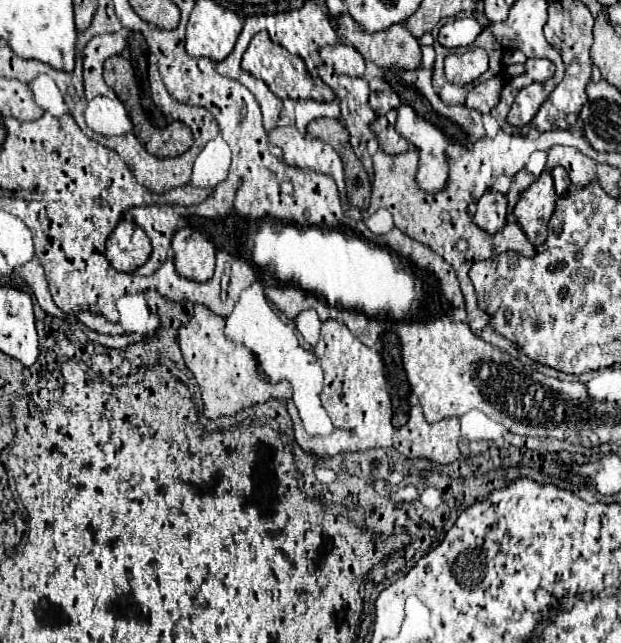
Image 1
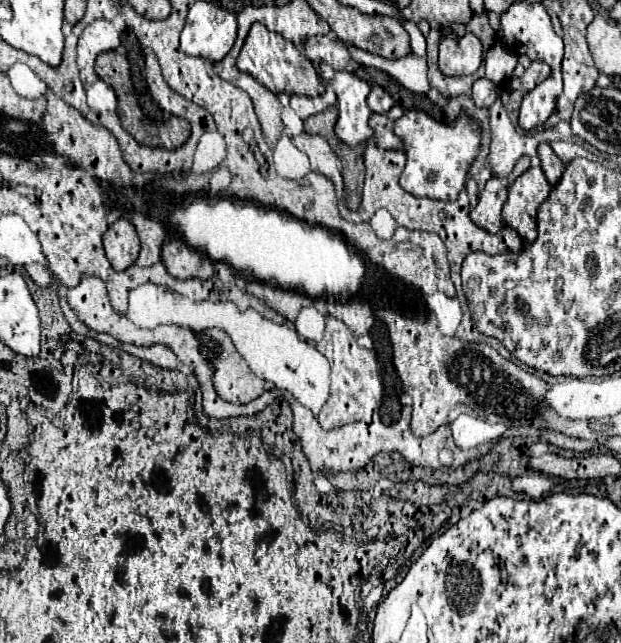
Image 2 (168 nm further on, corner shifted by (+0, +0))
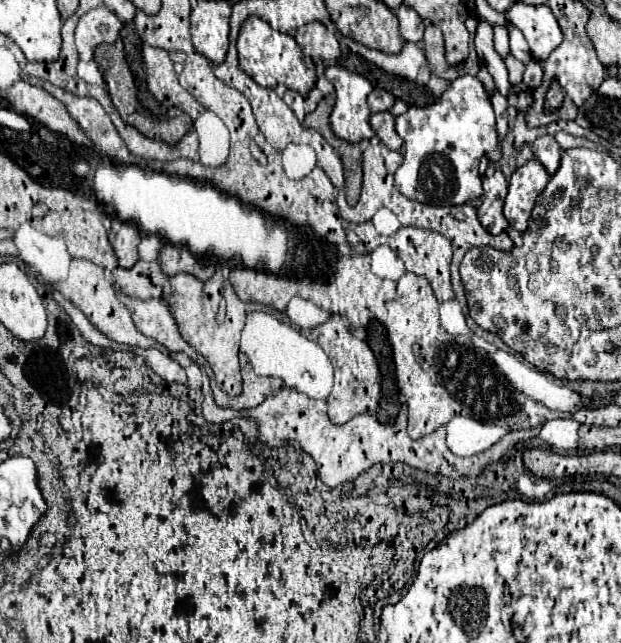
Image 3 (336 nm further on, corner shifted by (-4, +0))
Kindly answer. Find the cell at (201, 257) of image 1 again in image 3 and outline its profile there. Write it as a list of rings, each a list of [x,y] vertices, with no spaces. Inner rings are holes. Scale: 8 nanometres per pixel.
[[[167,242],[161,248],[159,262],[161,262],[161,270],[167,276],[175,276],[179,272],[187,272],[187,274],[193,274],[193,276],[201,276],[201,266],[197,264],[195,256],[187,248],[183,248],[183,246],[173,246],[173,244]]]

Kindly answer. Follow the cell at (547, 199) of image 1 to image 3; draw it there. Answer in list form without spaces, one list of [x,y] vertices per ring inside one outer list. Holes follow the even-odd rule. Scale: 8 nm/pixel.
[[[535,158],[525,166],[517,168],[509,180],[509,194],[505,198],[503,214],[509,226],[517,232],[525,232],[529,226],[531,210],[537,202],[537,196],[545,190],[549,182],[547,170]]]

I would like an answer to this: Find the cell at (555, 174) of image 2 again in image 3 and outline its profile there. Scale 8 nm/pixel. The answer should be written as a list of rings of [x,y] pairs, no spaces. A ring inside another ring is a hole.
[[[541,136],[537,138],[533,144],[531,144],[533,152],[535,152],[535,158],[545,166],[545,170],[549,174],[555,174],[557,172],[557,166],[561,166],[561,148],[559,144],[555,142],[553,136]]]

